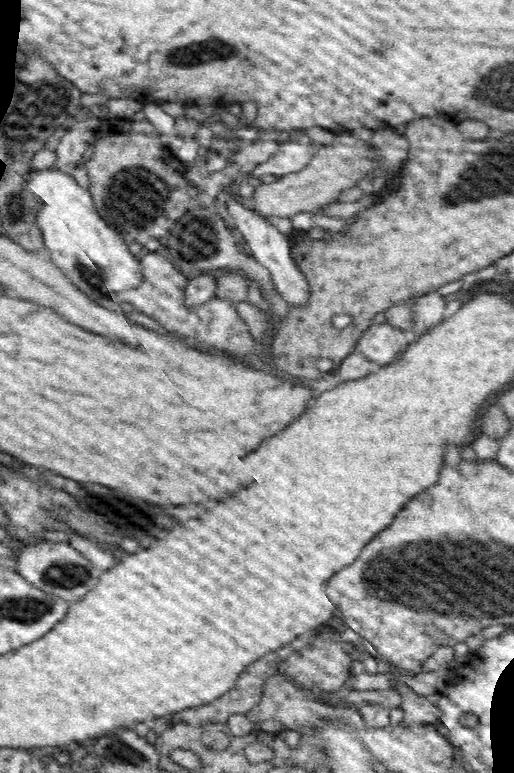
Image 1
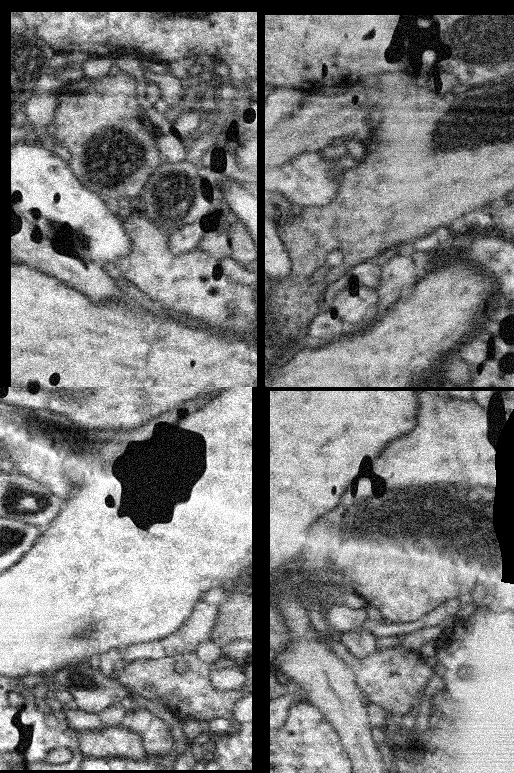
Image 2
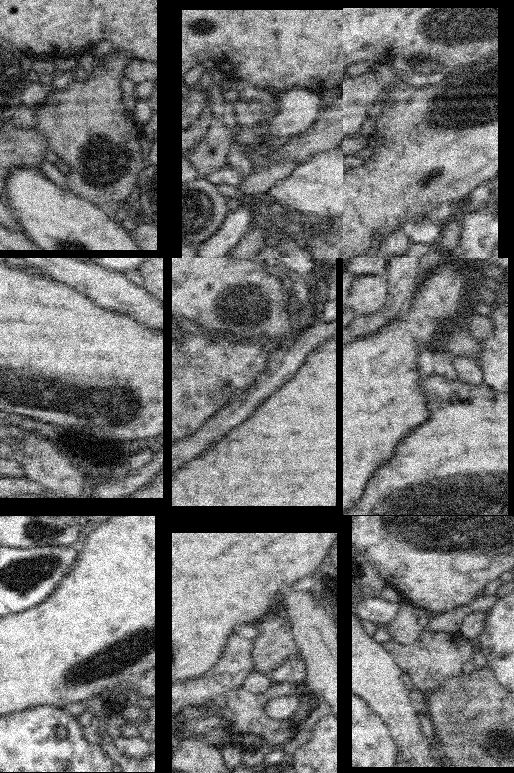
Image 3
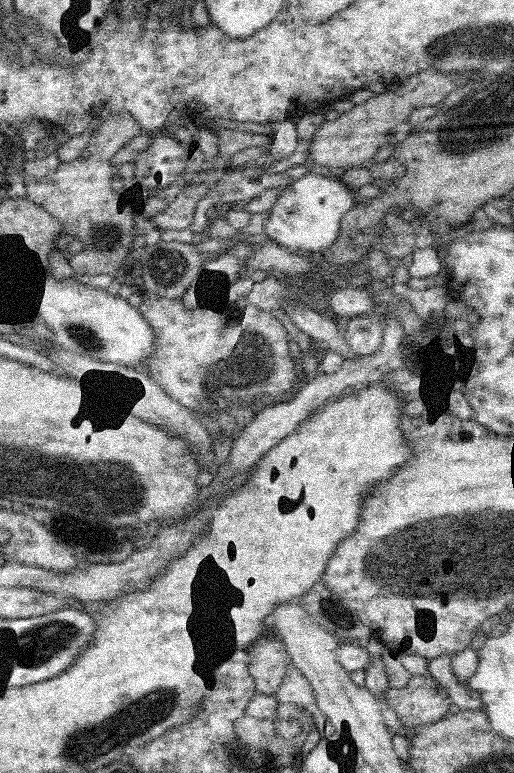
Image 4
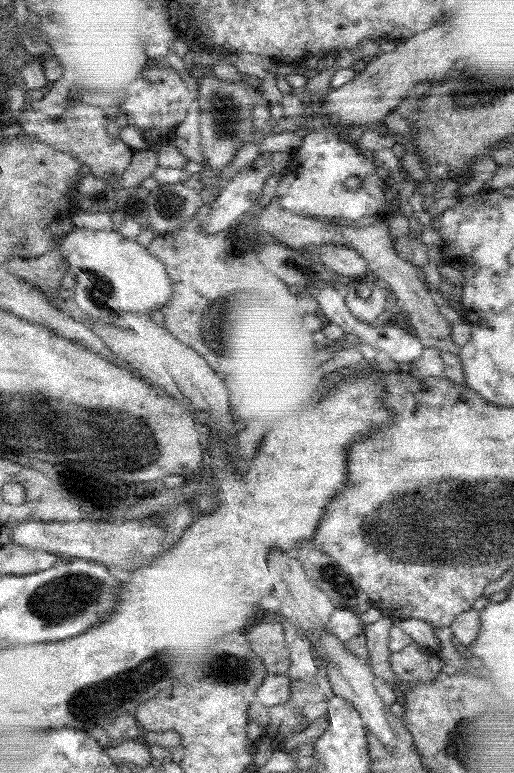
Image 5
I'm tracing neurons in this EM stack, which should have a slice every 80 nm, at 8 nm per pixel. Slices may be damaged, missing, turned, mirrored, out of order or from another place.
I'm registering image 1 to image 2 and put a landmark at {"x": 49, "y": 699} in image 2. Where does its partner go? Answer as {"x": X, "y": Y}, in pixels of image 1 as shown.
{"x": 83, "y": 769}

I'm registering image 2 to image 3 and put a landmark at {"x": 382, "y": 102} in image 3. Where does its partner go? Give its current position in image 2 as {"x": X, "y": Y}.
{"x": 397, "y": 108}

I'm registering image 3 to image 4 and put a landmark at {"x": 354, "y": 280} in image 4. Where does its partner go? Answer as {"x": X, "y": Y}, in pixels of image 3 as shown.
{"x": 350, "y": 248}

